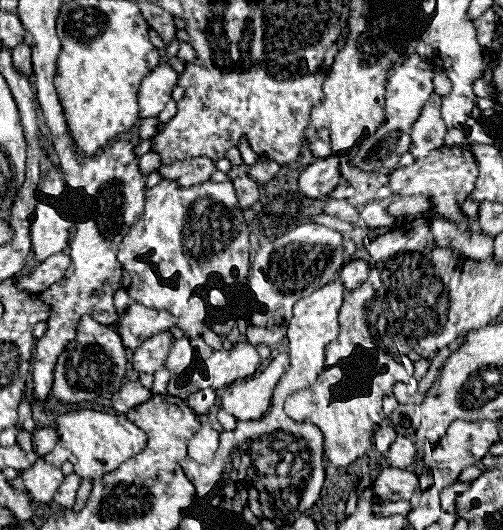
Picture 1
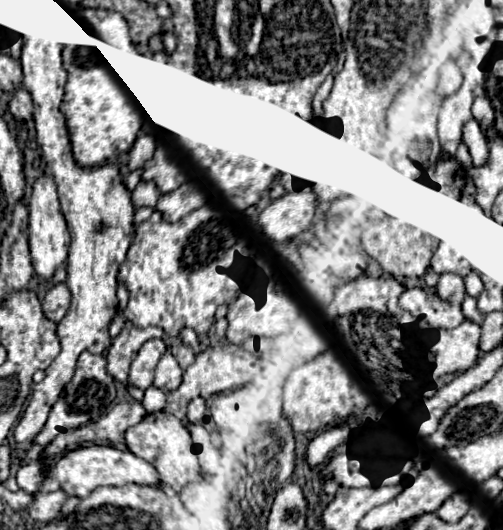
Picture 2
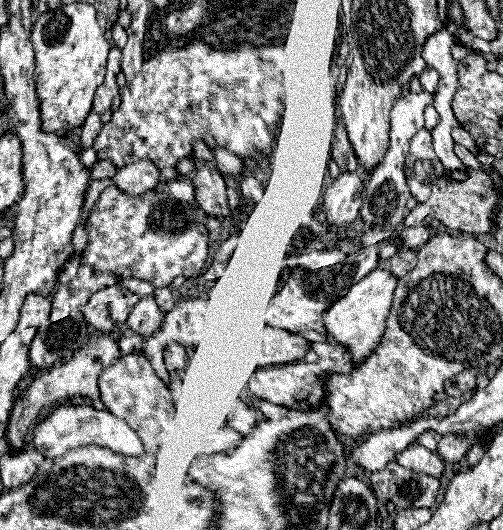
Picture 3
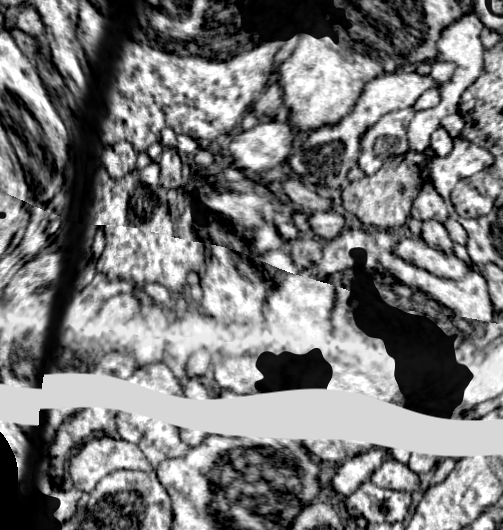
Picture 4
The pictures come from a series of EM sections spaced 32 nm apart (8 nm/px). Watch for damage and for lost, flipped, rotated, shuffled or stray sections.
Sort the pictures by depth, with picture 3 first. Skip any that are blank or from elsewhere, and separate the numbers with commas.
3, 4, 2, 1

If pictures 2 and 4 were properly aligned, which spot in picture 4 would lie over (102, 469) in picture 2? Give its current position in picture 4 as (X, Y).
(101, 460)

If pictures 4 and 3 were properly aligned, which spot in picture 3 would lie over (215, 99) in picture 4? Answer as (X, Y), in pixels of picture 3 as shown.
(234, 95)

